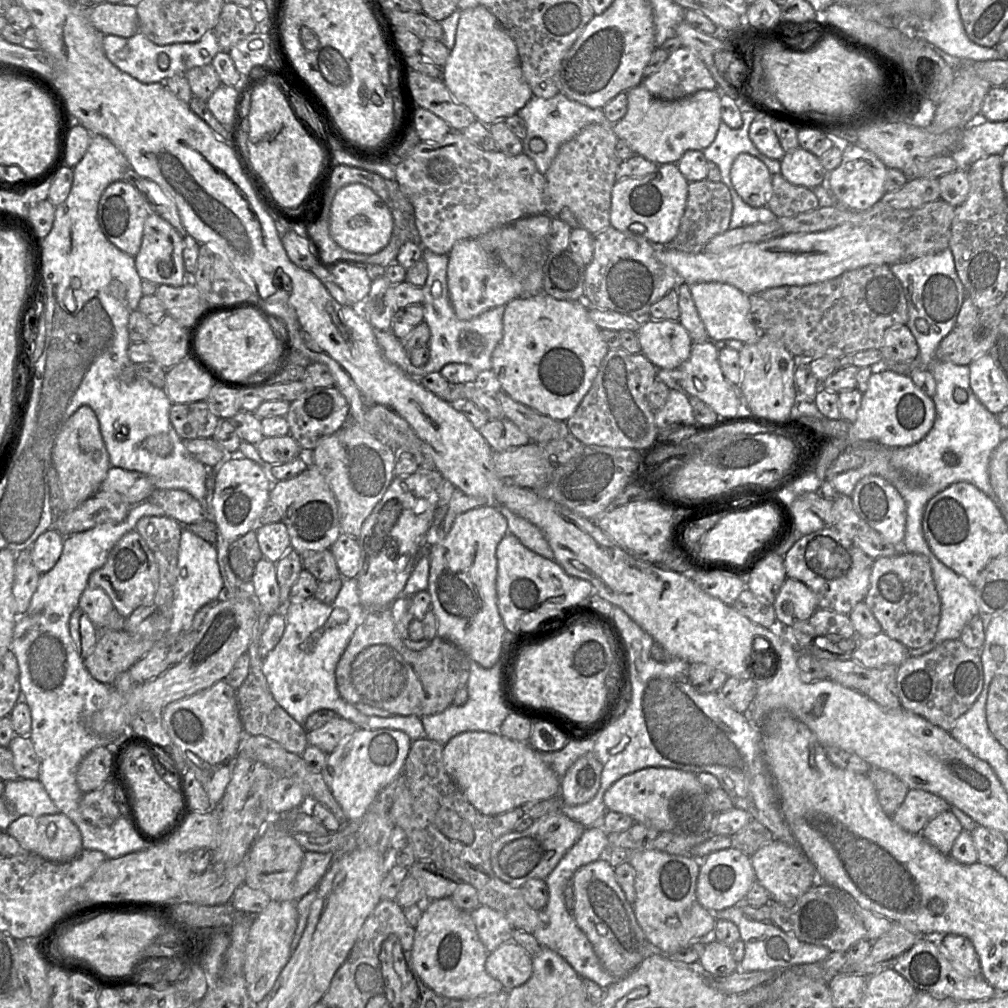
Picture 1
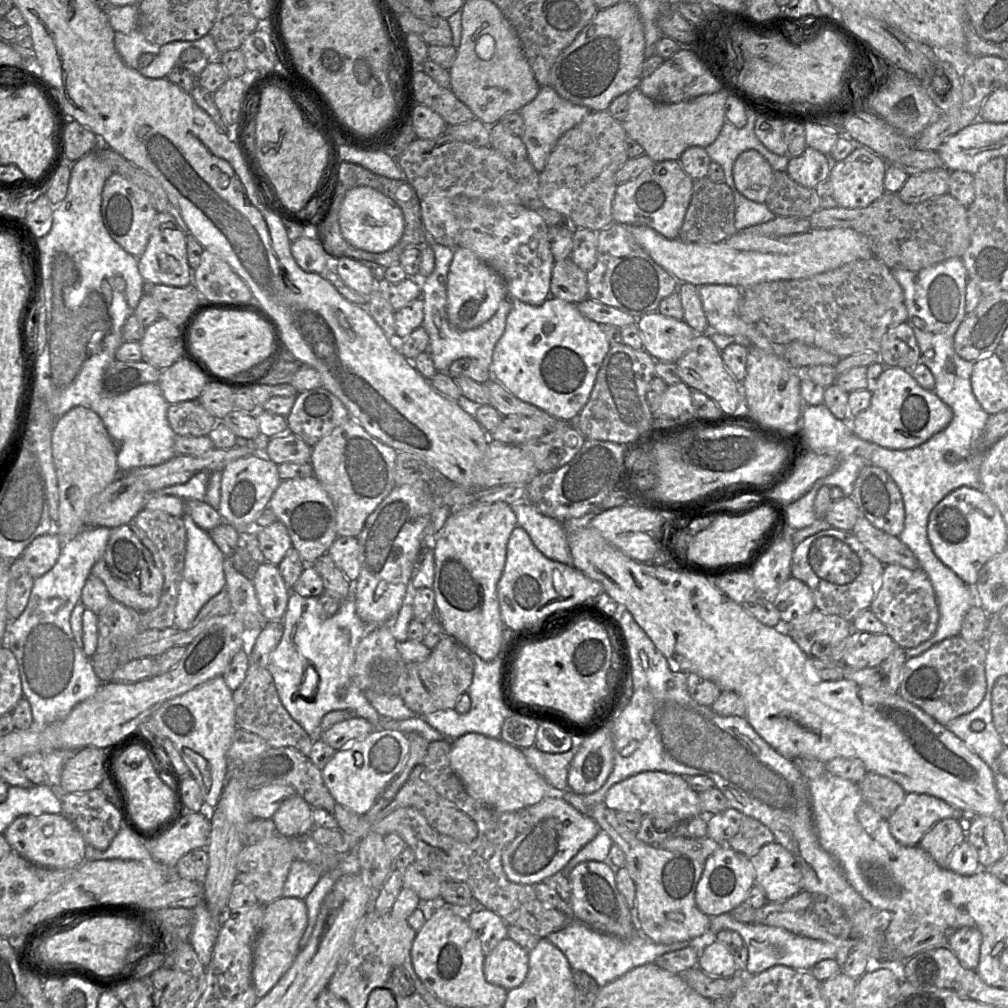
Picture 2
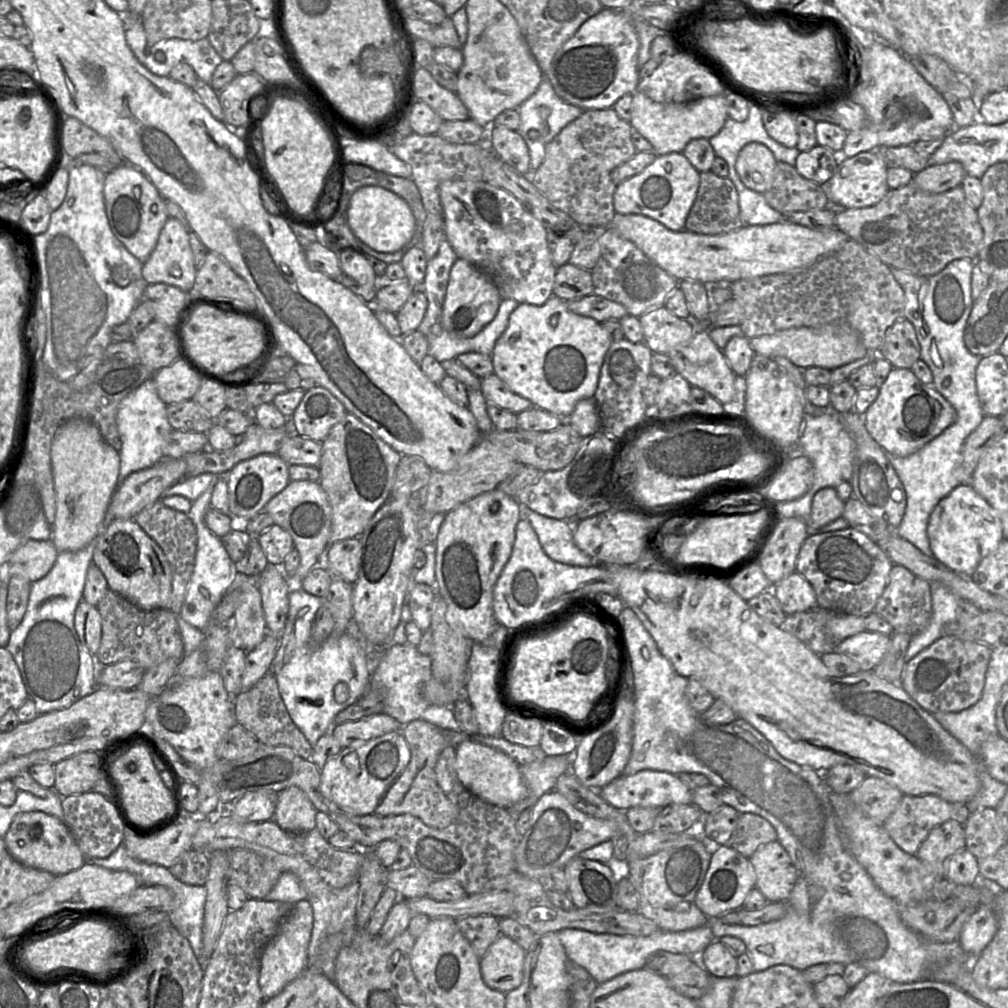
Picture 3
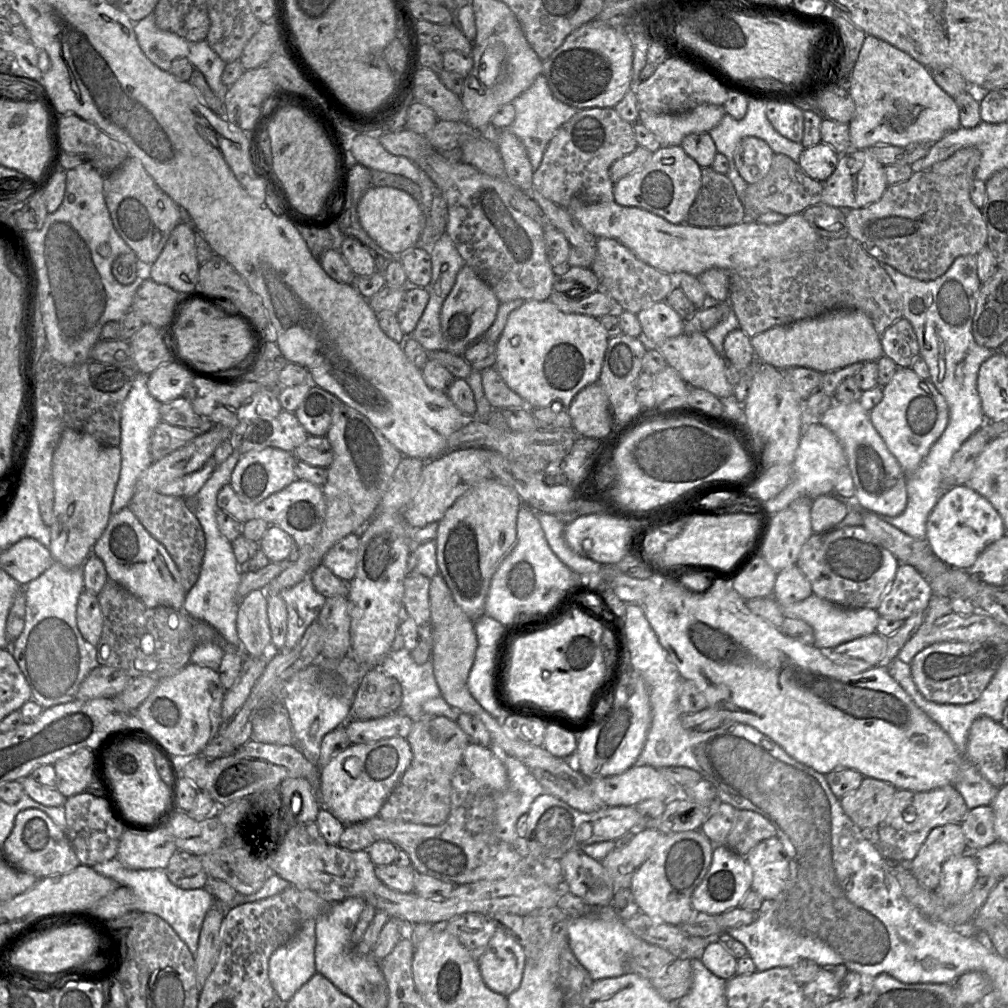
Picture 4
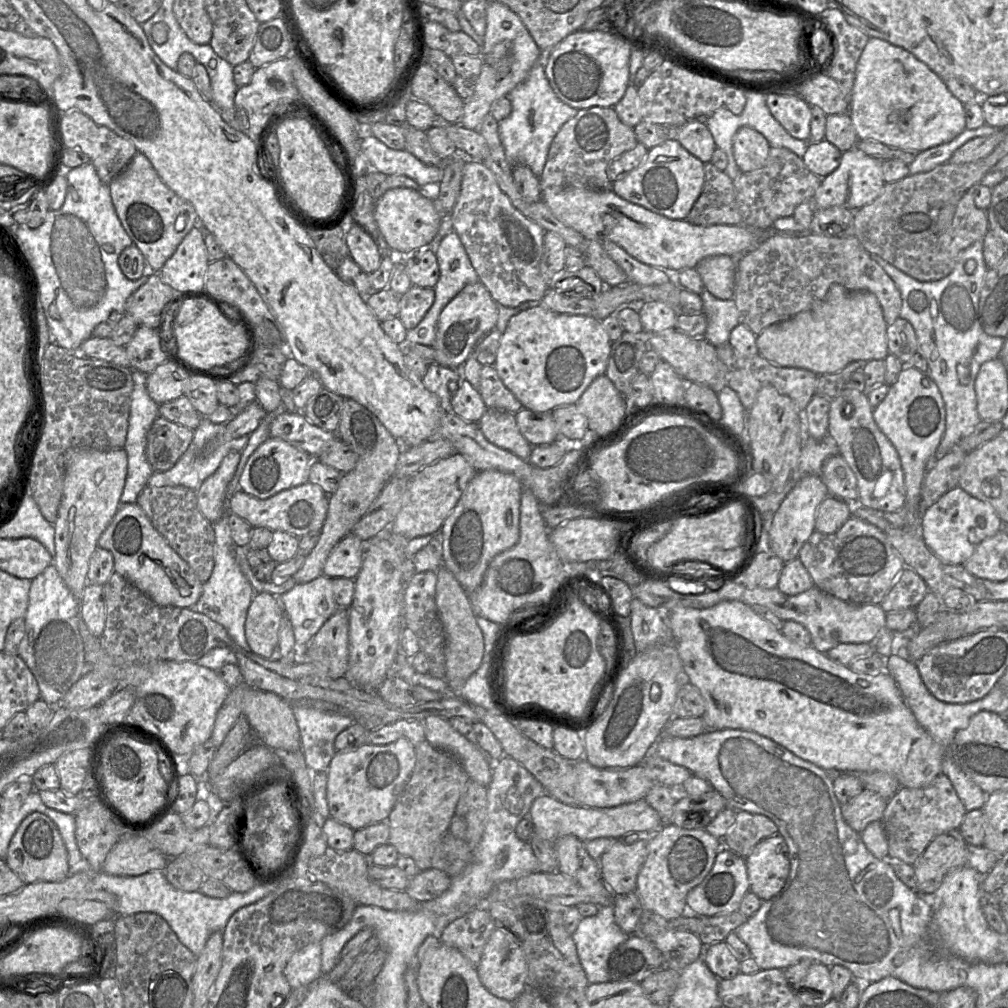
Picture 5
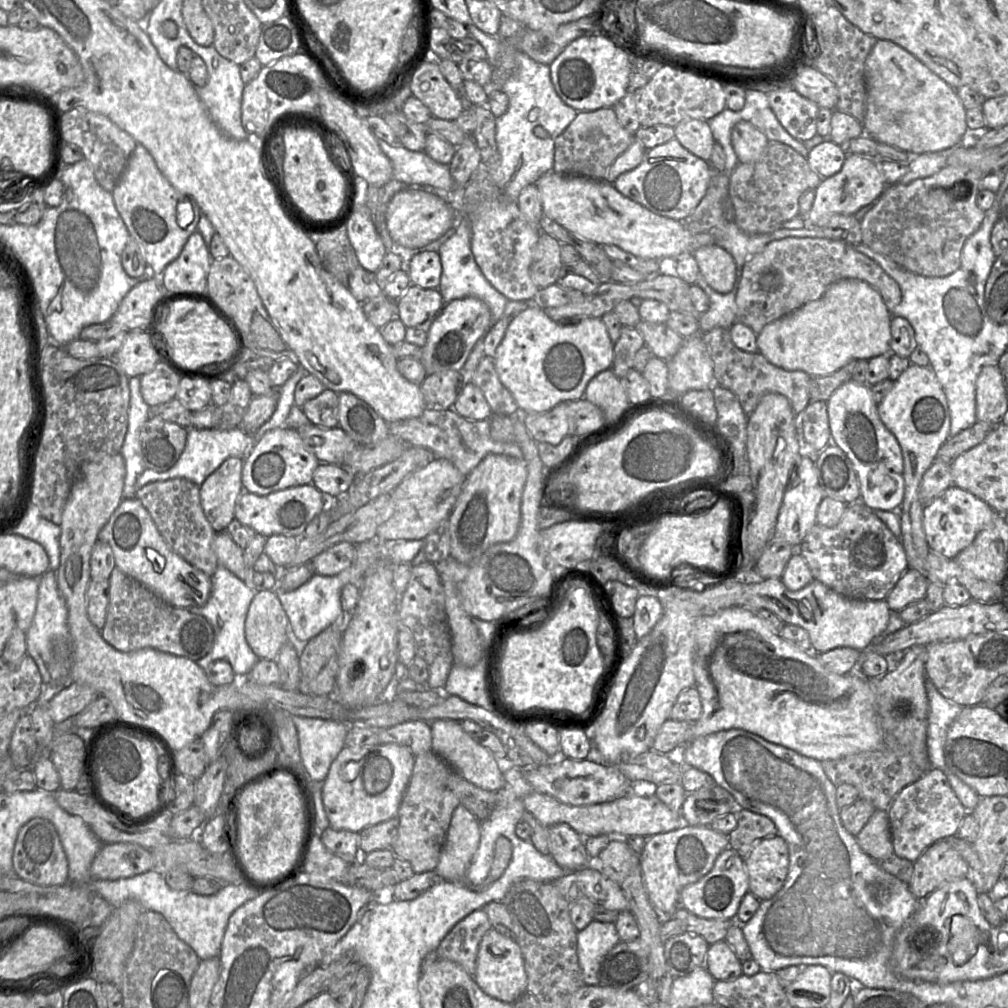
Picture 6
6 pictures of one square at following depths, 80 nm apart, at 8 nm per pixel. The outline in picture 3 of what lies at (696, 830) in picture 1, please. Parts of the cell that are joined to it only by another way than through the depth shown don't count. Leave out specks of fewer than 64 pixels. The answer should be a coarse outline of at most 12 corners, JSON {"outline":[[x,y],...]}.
{"outline":[[642,770],[597,791],[621,810],[692,804],[677,775]]}

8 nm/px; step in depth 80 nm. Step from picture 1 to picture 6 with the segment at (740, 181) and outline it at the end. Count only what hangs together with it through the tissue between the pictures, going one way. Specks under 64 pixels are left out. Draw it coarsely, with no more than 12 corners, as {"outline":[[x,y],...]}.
{"outline":[[750,122],[731,133],[738,163],[754,163],[768,147],[767,137]]}

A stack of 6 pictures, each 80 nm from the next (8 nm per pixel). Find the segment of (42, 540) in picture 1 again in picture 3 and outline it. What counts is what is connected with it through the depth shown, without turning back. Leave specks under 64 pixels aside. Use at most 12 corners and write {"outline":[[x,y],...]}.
{"outline":[[29,540],[11,555],[5,578],[30,583],[49,573],[58,554],[51,540]]}

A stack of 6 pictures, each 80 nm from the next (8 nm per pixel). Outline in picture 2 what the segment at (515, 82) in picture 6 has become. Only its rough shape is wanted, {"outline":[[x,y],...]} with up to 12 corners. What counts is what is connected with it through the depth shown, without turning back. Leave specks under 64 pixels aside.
{"outline":[[550,85],[519,110],[527,158],[539,173],[589,108]]}

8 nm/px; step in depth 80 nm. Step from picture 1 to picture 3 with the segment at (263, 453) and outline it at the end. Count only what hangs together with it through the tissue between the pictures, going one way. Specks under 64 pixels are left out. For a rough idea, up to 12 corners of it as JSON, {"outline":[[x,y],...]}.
{"outline":[[295,435],[277,454],[289,465],[318,467],[322,442]]}

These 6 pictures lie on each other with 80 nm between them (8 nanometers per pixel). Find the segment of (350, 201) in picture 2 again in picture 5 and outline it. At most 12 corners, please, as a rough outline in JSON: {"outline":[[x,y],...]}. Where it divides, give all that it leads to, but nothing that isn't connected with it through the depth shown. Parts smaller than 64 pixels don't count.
{"outline":[[408,188],[385,192],[374,218],[390,249],[435,238],[434,201]]}

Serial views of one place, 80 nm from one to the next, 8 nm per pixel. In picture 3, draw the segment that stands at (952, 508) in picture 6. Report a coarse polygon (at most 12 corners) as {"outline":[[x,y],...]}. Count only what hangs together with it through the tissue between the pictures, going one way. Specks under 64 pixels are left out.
{"outline":[[970,483],[934,507],[933,556],[972,576],[1004,539]]}

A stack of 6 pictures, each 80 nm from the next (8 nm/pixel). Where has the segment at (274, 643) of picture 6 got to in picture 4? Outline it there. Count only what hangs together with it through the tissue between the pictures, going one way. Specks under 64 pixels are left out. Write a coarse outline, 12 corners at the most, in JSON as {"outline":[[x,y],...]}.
{"outline":[[265,591],[240,601],[236,627],[248,656],[270,652]]}

